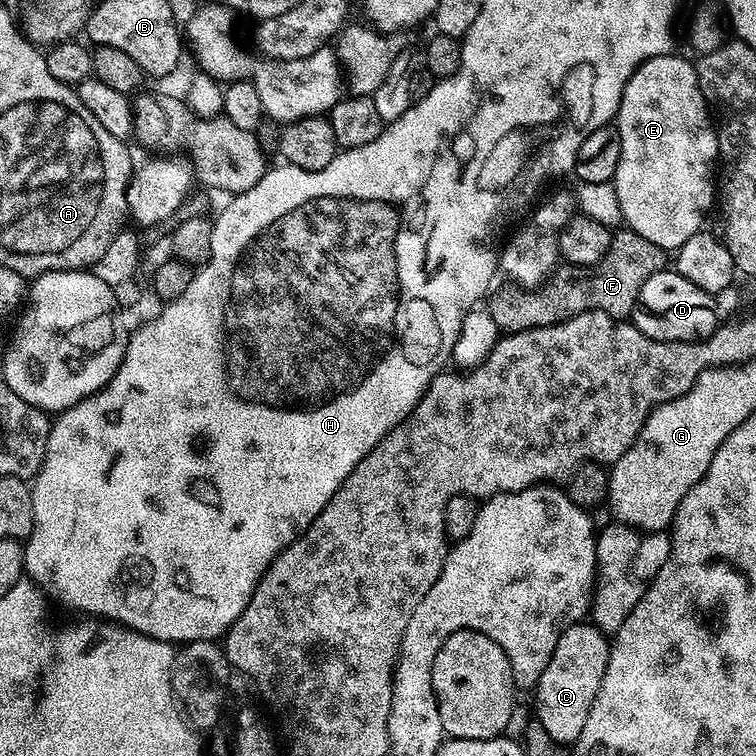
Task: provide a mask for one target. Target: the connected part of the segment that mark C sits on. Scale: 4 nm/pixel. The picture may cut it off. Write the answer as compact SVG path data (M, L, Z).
M591 622L572 624L558 638L558 646L554 646L554 654L550 654L550 662L546 662L546 670L542 670L542 678L534 689L535 719L558 743L575 745L582 734L582 726L586 726L586 718L590 715L590 706L594 706L594 698L598 698L602 674L606 674L609 647L609 637Z

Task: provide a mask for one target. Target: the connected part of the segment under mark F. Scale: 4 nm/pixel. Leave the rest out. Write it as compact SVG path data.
M620 230L613 235L610 250L606 250L597 264L588 268L557 267L543 284L534 288L513 283L509 283L508 288L497 287L491 293L486 309L504 334L564 324L583 312L608 312L617 318L628 318L636 308L638 294L646 278L655 272L665 271L664 256L665 249L654 246L654 242L642 238L642 234Z

